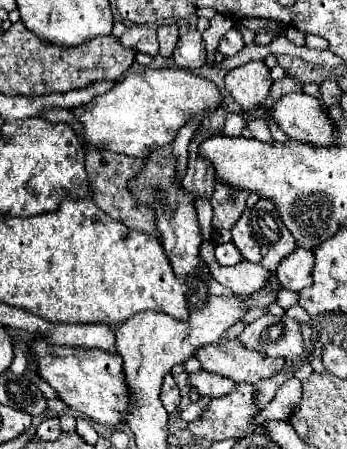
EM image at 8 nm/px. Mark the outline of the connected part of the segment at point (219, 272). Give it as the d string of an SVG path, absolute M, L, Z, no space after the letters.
M201 244L201 258L207 262L209 270L211 270L211 276L231 288L235 294L253 294L253 292L259 292L265 288L265 284L269 282L269 276L271 272L265 270L261 264L251 264L251 262L241 262L241 264L235 264L231 268L227 266L219 266L215 260L213 260L213 250L209 244Z

